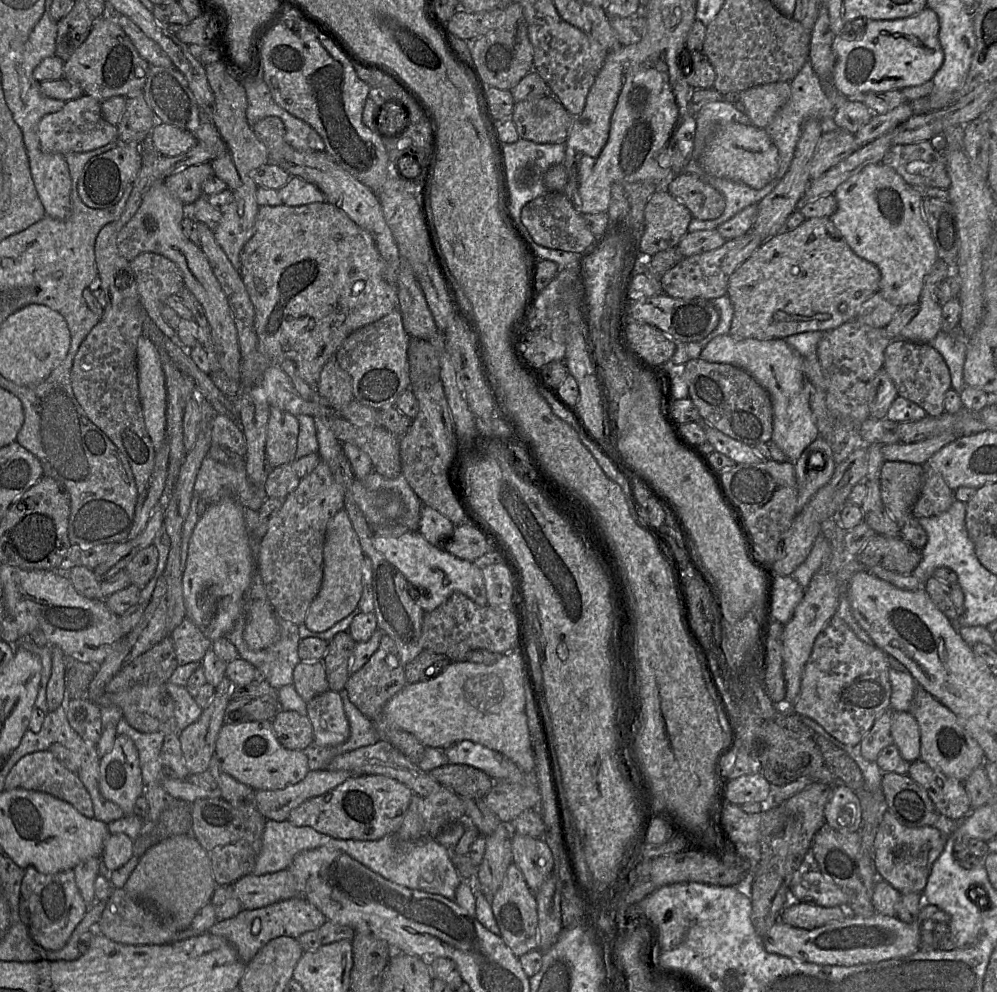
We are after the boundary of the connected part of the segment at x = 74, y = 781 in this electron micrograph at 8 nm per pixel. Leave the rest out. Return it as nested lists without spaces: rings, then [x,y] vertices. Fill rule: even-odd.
[[[49,750],[25,755],[13,766],[5,780],[4,790],[17,788],[50,794],[69,803],[83,816],[94,818],[92,800],[85,786],[77,774],[62,765]]]

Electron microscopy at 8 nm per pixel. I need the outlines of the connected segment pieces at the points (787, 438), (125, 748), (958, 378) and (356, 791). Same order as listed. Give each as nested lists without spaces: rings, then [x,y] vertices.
[[[727,334],[712,339],[702,350],[700,358],[743,369],[769,393],[773,408],[771,440],[786,455],[787,461],[795,464],[802,452],[819,436],[805,386],[803,357],[785,339],[735,339]]]
[[[124,734],[116,736],[111,751],[100,758],[99,791],[126,815],[134,815],[134,805],[144,793],[144,783],[137,748]]]
[[[942,330],[928,344],[935,348],[944,358],[951,376],[951,389],[960,393],[965,383],[963,369],[966,360],[966,338],[945,333]]]
[[[353,775],[331,791],[294,808],[288,821],[294,826],[311,827],[337,839],[378,840],[397,832],[413,796],[410,788],[395,779],[383,775]]]

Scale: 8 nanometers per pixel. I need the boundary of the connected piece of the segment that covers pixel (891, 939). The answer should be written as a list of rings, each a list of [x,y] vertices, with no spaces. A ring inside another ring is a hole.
[[[924,904],[913,923],[900,921],[896,916],[875,913],[870,917],[849,916],[813,930],[792,927],[776,922],[762,937],[768,953],[801,962],[831,966],[856,966],[910,956],[919,951],[922,923],[926,920],[948,924],[950,916],[937,906]]]

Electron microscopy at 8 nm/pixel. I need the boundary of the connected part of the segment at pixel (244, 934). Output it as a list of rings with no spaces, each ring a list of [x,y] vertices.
[[[293,897],[259,909],[242,910],[235,917],[217,922],[209,929],[209,933],[225,938],[233,945],[241,961],[248,963],[268,942],[283,936],[297,939],[306,932],[317,931],[326,922],[327,919],[325,916],[315,906],[310,904],[303,897]]]

